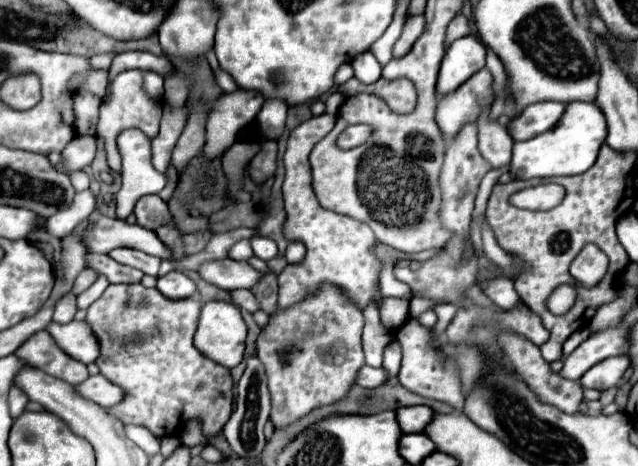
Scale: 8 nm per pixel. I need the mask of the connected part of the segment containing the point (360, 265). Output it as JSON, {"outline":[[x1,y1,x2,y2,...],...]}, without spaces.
{"outline":[[320,115,312,117,300,123,288,137,288,147,284,153,284,167,286,167,286,179,282,185,284,193,284,203,286,203,286,225,284,225,284,235,288,241,302,241,306,245,306,257,300,263,286,265,286,269,280,273,278,283,280,283,280,297,278,297,278,307,286,309,304,297,308,297,322,281,330,281,340,285,346,295,358,303,358,307,366,307,368,301,380,303,382,295,376,289,376,281,380,275,380,261,370,253,370,247,376,245,376,237,372,235,372,229,366,223,360,223,348,215,332,213,324,209,316,193,312,189,312,171,308,163,308,155,312,147,324,139,332,131,334,117,332,115]]}

